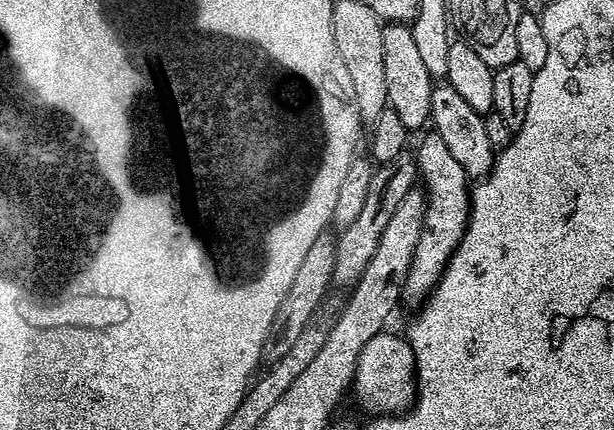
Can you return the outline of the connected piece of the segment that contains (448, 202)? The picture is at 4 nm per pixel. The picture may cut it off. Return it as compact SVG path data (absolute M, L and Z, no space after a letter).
M435 132L421 142L421 147L415 150L417 173L424 189L427 191L425 204L425 226L421 229L419 244L415 244L413 259L403 285L403 298L407 302L424 303L433 292L433 287L445 273L445 265L451 260L457 246L463 240L465 229L469 223L469 208L471 205L471 186L465 177L463 168L459 168L459 160L451 156L447 144Z

